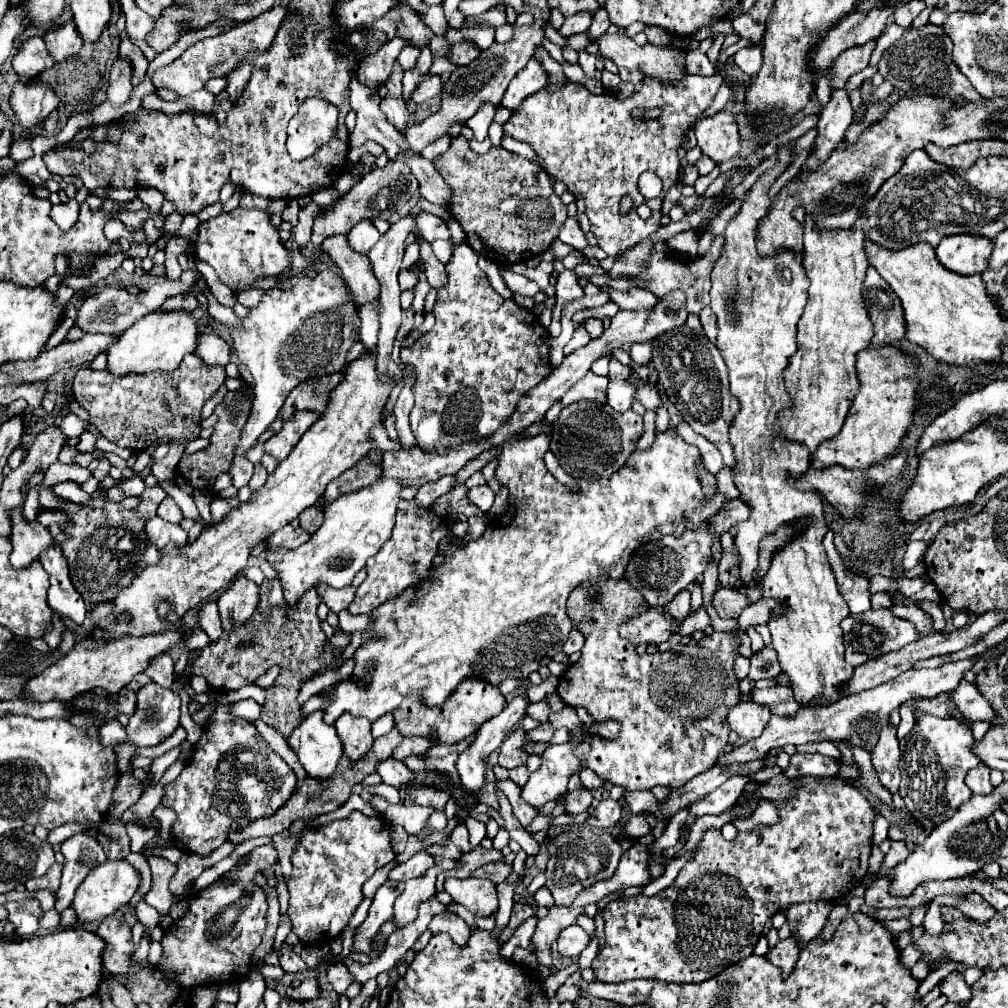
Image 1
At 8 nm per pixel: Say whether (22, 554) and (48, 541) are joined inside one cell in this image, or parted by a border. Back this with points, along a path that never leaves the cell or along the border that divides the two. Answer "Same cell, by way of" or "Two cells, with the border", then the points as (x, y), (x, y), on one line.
Same cell, by way of (31, 542)

